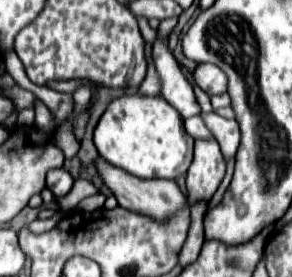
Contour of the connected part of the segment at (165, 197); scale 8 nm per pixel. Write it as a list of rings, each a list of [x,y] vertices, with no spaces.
[[[100,156],[94,160],[94,164],[96,164],[96,172],[102,178],[104,186],[108,186],[112,190],[112,194],[116,196],[118,204],[128,210],[152,216],[156,220],[166,220],[170,214],[174,214],[176,210],[186,206],[186,196],[180,192],[180,188],[174,180],[142,180],[142,178],[136,178],[136,176],[124,172],[122,168],[112,166],[110,162],[106,162]]]

